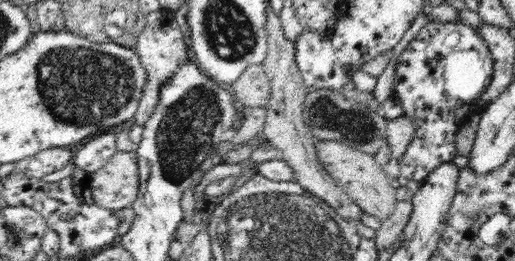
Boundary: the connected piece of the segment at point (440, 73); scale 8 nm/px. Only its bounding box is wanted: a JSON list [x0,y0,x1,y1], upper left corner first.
[393,22,494,182]

